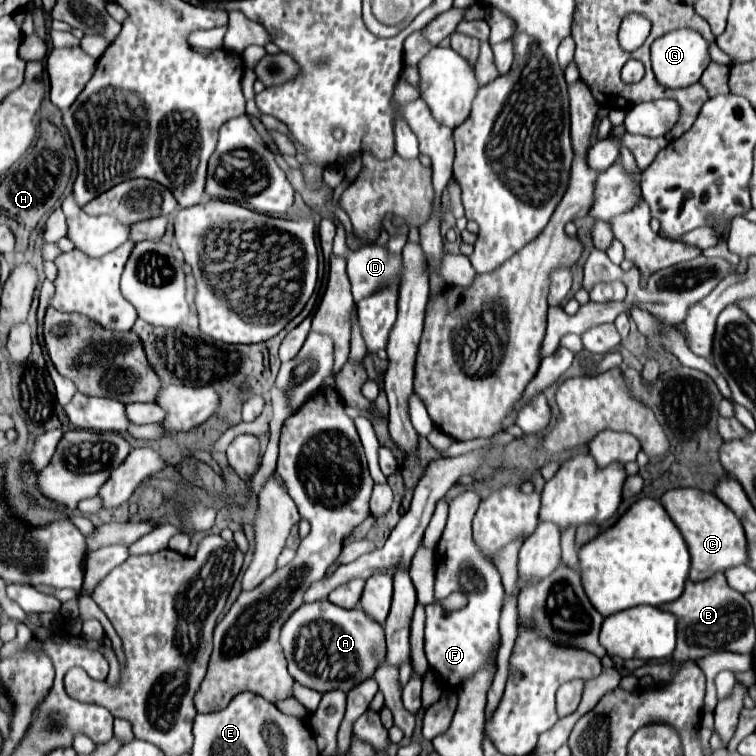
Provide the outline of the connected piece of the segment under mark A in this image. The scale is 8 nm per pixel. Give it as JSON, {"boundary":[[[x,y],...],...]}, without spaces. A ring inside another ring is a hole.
{"boundary":[[[328,600],[302,604],[284,624],[280,644],[292,678],[322,694],[336,688],[350,692],[354,684],[372,678],[372,672],[376,672],[376,660],[384,660],[386,656],[384,628],[378,622],[366,616],[360,608],[344,610]]]}

